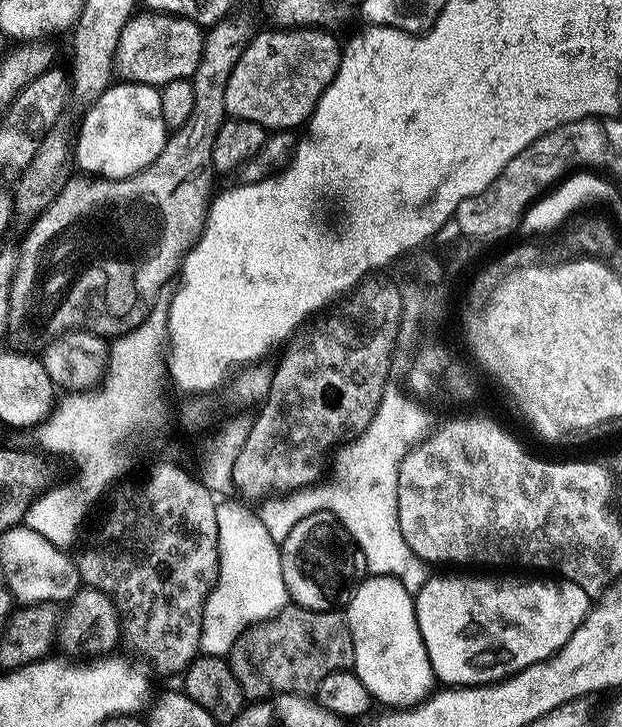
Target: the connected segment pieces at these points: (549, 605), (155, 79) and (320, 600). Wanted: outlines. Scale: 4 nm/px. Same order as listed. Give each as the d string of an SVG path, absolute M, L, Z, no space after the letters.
M429 575L428 580L420 591L415 593L416 602L416 621L418 622L419 643L428 651L432 675L437 681L441 680L444 686L479 686L482 684L495 684L501 680L507 680L515 672L536 664L539 660L548 660L578 630L578 626L587 618L590 611L590 597L586 590L578 586L571 579L555 578L556 580L519 580L516 576L436 576Z
M144 10L141 13L141 16L121 23L114 57L115 75L124 82L153 86L192 77L204 53L205 33L201 25L185 16L170 16L167 12Z
M320 514L304 517L279 543L282 578L286 582L288 599L295 607L329 611L328 600L334 599L348 584L348 576L344 573L346 533L343 527L332 529L332 526L333 521Z

